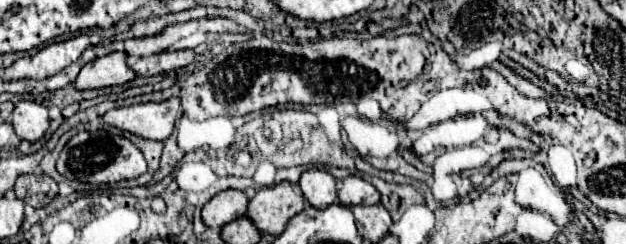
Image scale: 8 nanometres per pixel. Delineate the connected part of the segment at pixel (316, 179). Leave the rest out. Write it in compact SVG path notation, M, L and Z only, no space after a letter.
M306 169L300 177L300 189L310 205L324 209L324 205L332 205L338 201L336 179L324 169Z

